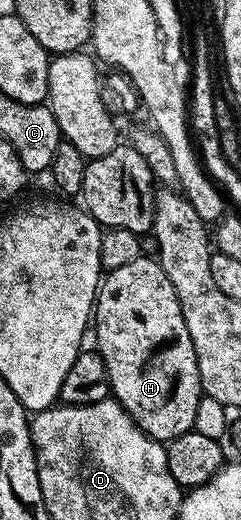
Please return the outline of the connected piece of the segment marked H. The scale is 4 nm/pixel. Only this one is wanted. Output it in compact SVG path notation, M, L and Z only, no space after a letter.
M141 255L107 272L96 295L94 333L95 329L95 348L104 360L111 396L130 414L138 428L161 443L195 430L202 396L198 359L194 355L194 343L190 343L190 331L186 331L178 295L174 295L174 287L155 256Z

